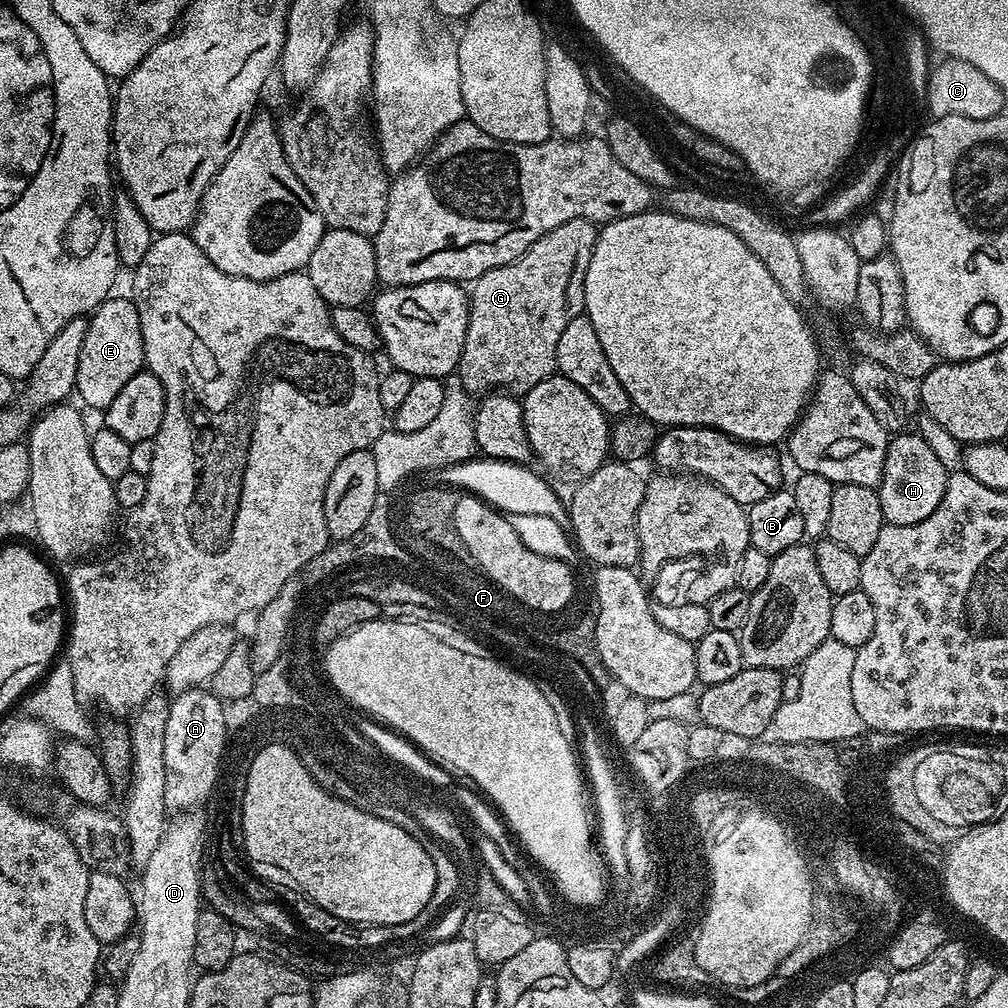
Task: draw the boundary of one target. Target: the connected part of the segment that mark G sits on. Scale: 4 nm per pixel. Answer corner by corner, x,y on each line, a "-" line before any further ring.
571,220
538,238
538,242
531,244
514,262
486,270
486,274
471,285
468,329
458,365
462,385
469,394
477,398
493,390
503,390
507,395
523,398
531,388
538,386
538,382
557,371
558,341
566,326
585,311
586,270
597,235
598,228
593,221

